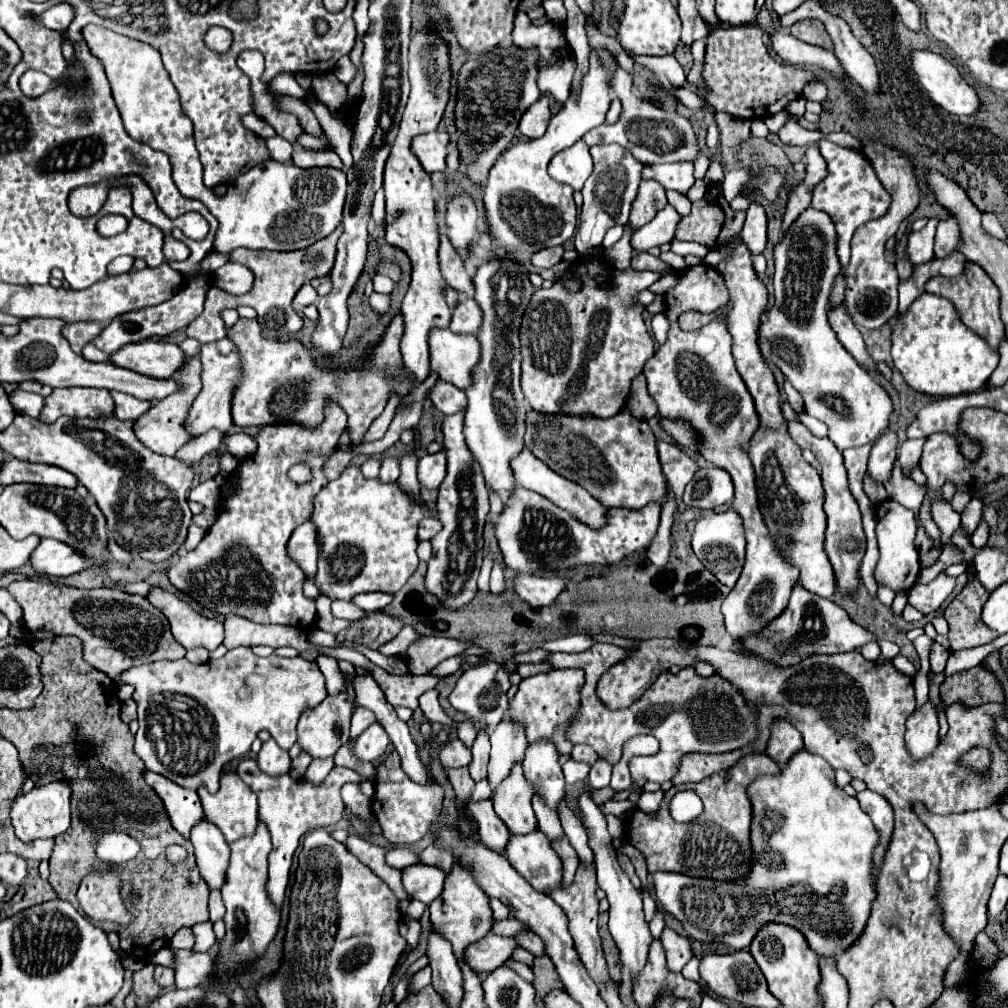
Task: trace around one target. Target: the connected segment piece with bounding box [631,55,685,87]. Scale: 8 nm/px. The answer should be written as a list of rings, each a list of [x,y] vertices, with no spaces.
[[[673,55],[667,57],[631,56],[634,62],[653,72],[658,81],[681,87],[685,85],[685,73]]]

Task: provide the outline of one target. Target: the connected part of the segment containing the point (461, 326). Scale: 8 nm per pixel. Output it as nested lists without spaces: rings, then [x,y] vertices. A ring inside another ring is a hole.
[[[467,297],[459,299],[459,305],[453,311],[453,319],[451,319],[451,327],[453,333],[457,335],[475,335],[481,329],[481,307]]]

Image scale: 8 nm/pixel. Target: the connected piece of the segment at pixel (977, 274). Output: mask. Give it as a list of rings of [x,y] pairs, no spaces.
[[[969,261],[965,267],[965,273],[957,279],[931,279],[931,281],[927,281],[925,291],[949,299],[955,305],[961,323],[965,323],[973,333],[979,333],[989,343],[989,347],[999,349],[999,343],[1003,339],[1003,323],[999,319],[999,289],[977,263]]]

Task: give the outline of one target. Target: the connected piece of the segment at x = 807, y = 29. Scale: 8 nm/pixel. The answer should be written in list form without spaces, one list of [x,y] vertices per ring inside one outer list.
[[[803,19],[803,21],[797,21],[795,25],[791,25],[791,35],[801,39],[801,41],[807,41],[811,45],[819,45],[819,47],[825,47],[825,49],[831,49],[833,43],[823,27],[821,21],[817,19]]]

